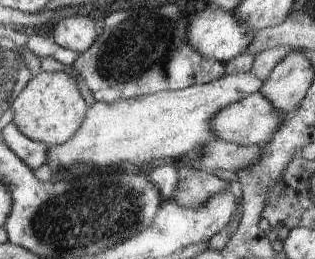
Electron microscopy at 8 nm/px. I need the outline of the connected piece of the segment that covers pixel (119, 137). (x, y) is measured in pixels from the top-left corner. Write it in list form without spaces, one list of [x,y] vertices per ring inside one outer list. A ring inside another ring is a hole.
[[[251,71],[224,75],[213,82],[190,85],[180,90],[162,91],[124,99],[116,103],[96,101],[86,112],[85,123],[68,141],[49,146],[47,164],[52,169],[68,169],[70,165],[110,167],[132,163],[138,167],[160,159],[179,162],[190,151],[210,145],[218,139],[212,131],[214,117],[236,101],[259,92],[265,81]]]

